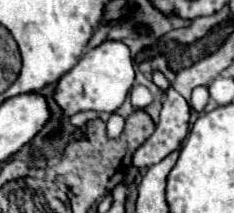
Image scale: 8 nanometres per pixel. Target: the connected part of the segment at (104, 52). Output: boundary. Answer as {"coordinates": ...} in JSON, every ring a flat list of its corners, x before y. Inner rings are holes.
{"coordinates":[[105,40,101,46,87,50,81,60,59,80,55,90,55,100,67,116,73,116,81,110,95,112,115,112,127,98,135,80,133,60,129,48,123,42]]}

